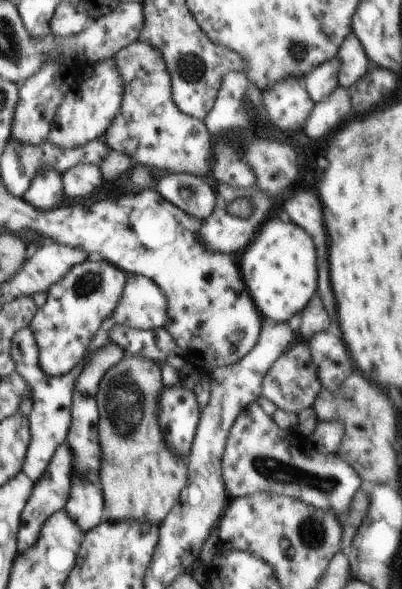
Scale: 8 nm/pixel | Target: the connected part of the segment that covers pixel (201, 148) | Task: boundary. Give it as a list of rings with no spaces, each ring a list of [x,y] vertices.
[[[135,41],[122,48],[115,57],[124,80],[124,98],[120,112],[106,130],[106,145],[124,152],[136,165],[157,168],[167,174],[192,174],[203,177],[212,171],[214,146],[205,122],[183,114],[172,100],[170,74],[162,54],[146,42]]]

